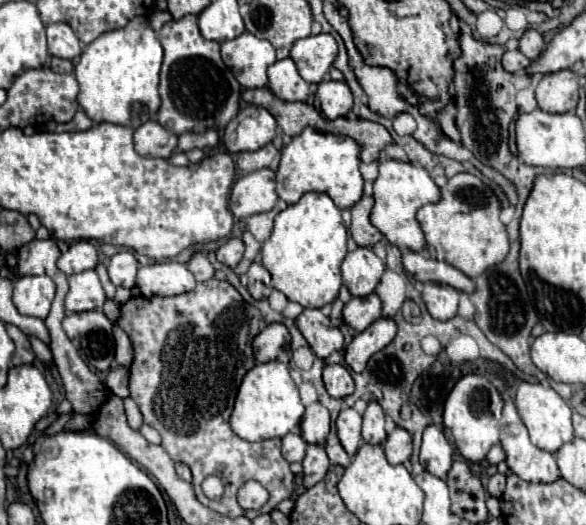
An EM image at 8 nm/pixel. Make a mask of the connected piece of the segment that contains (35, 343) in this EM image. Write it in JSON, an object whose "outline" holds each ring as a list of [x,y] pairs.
{"outline":[[[28,336],[28,340],[30,340],[30,344],[32,344],[32,350],[36,352],[36,356],[44,362],[44,364],[48,364],[52,358],[52,354],[50,354],[50,350],[48,350],[48,346],[40,340],[40,338],[36,338],[36,336]]]}

